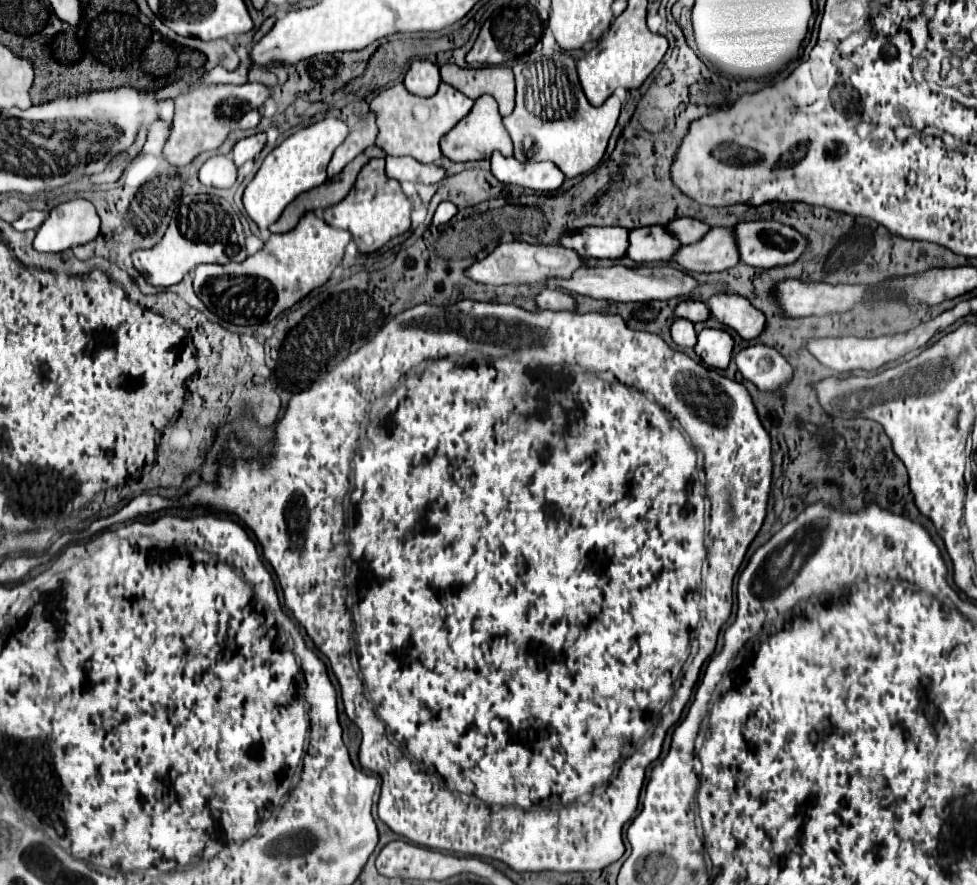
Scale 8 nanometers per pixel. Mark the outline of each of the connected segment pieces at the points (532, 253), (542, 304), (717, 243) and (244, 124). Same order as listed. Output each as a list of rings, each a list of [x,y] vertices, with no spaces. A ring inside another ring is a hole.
[[[522,241],[514,243],[502,243],[498,245],[488,257],[482,261],[476,261],[466,269],[466,277],[472,279],[474,283],[484,283],[484,285],[510,285],[510,283],[536,283],[536,281],[546,281],[550,277],[570,277],[578,267],[582,267],[584,259],[580,259],[574,251],[564,249],[560,245],[530,245]]]
[[[544,289],[536,295],[536,307],[538,309],[548,309],[548,311],[568,311],[568,309],[574,309],[574,299],[564,293],[564,291],[550,291],[550,289]]]
[[[722,227],[710,229],[708,235],[700,239],[700,243],[680,247],[680,251],[676,251],[676,255],[670,261],[678,263],[684,271],[694,273],[724,271],[740,263],[732,231]]]
[[[254,109],[254,111],[248,111],[242,119],[240,119],[240,129],[254,129],[256,125],[260,123],[260,113]]]

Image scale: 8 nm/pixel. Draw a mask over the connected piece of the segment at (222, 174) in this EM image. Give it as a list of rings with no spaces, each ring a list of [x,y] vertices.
[[[212,157],[200,169],[200,181],[208,187],[232,187],[236,181],[236,167],[232,159]]]

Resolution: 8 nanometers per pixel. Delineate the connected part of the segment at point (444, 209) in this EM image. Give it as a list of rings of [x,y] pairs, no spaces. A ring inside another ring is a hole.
[[[444,201],[444,203],[440,203],[438,205],[438,209],[436,209],[436,213],[434,213],[434,225],[444,225],[444,223],[448,223],[454,215],[456,215],[456,205],[454,203],[450,203],[450,201]]]

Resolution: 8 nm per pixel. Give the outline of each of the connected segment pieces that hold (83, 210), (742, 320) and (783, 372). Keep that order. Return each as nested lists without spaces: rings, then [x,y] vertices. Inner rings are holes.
[[[72,199],[56,205],[36,233],[38,253],[60,253],[96,239],[100,219],[94,205],[86,199]]]
[[[716,293],[706,301],[706,305],[716,321],[740,333],[742,339],[754,339],[764,329],[764,315],[740,295]]]
[[[752,345],[736,355],[738,371],[744,379],[752,381],[760,391],[774,391],[792,377],[788,361],[772,347]]]

